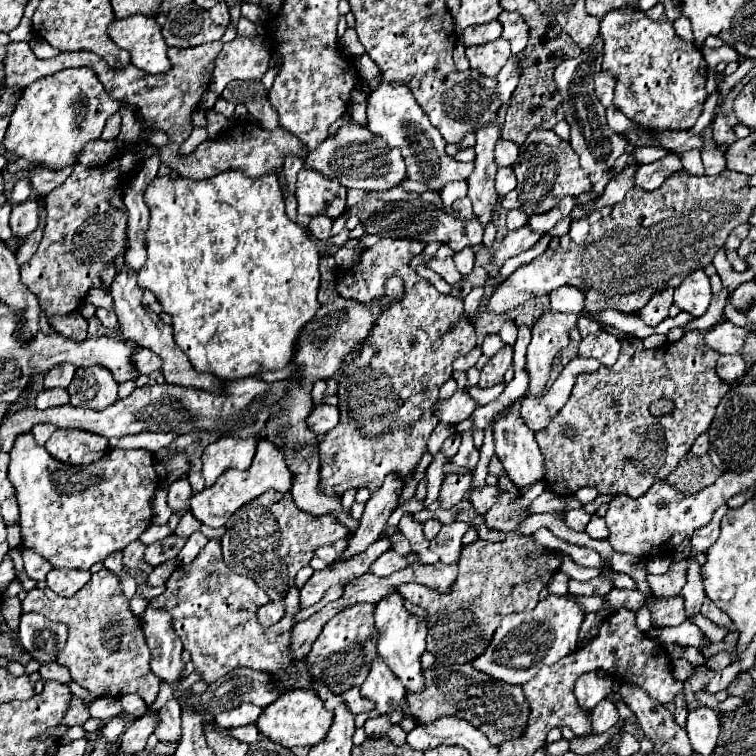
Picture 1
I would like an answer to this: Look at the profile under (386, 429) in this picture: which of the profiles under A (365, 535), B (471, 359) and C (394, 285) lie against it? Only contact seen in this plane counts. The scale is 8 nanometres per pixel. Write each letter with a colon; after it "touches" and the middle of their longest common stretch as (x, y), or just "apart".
A: touches (387, 476)
B: touches (461, 355)
C: touches (402, 287)

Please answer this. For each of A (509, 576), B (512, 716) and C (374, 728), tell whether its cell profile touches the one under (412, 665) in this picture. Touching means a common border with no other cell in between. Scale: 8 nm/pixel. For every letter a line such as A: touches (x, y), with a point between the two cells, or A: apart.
A: touches (427, 632)
B: touches (423, 683)
C: apart

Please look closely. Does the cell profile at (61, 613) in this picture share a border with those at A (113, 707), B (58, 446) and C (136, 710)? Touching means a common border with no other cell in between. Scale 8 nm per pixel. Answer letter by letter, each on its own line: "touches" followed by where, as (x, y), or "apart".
A: touches (103, 697)
B: apart
C: touches (138, 695)

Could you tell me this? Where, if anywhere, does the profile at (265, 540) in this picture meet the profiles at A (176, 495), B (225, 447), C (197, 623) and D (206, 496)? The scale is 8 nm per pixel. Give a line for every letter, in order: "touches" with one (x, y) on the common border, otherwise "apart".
A: apart
B: apart
C: touches (242, 575)
D: touches (253, 499)

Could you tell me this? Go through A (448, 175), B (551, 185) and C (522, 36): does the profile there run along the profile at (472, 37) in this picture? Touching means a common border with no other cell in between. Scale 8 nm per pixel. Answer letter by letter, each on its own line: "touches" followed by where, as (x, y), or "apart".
A: apart
B: apart
C: touches (502, 26)

